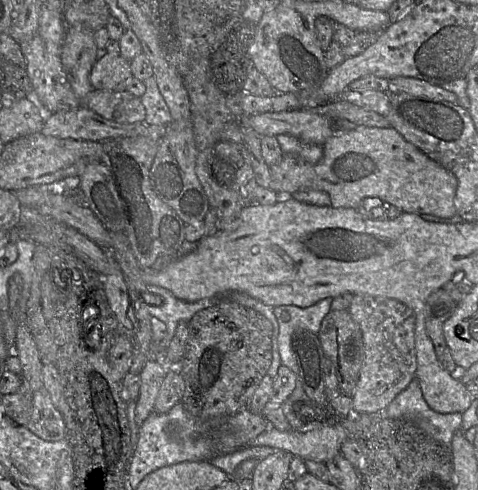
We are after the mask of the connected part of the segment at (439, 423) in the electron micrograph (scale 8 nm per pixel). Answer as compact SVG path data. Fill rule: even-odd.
M415 378L379 413L388 419L413 422L432 439L447 446L462 427L462 413L439 413L433 410L424 399Z

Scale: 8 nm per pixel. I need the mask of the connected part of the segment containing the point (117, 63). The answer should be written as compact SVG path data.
M106 53L94 63L89 80L94 89L123 91L130 77L130 61L120 54Z

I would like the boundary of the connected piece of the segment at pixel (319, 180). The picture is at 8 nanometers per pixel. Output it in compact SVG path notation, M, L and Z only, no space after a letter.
M358 127L340 136L329 138L322 148L323 157L314 165L292 155L284 155L278 164L269 167L270 190L279 195L292 195L307 190L322 191L329 195L332 208L359 209L364 199L373 197L396 207L403 213L430 214L443 219L451 219L457 215L454 205L458 184L456 177L391 127Z

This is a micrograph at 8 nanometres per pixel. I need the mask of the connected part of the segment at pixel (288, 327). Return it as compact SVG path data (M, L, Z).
M328 297L307 307L294 305L273 307L273 312L279 324L277 343L281 362L296 375L298 374L299 367L291 347L292 334L296 329L302 328L317 335L323 318L331 310L331 302L332 298Z

